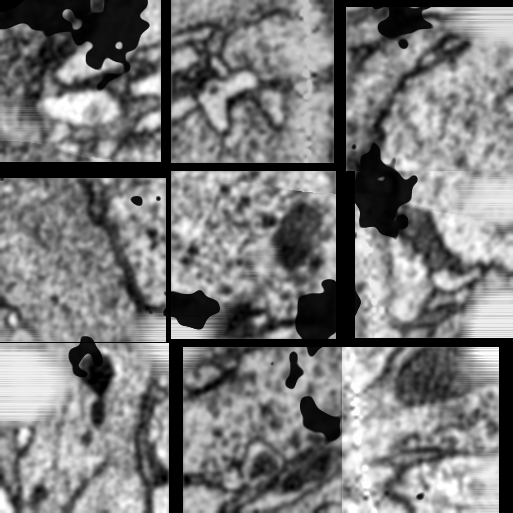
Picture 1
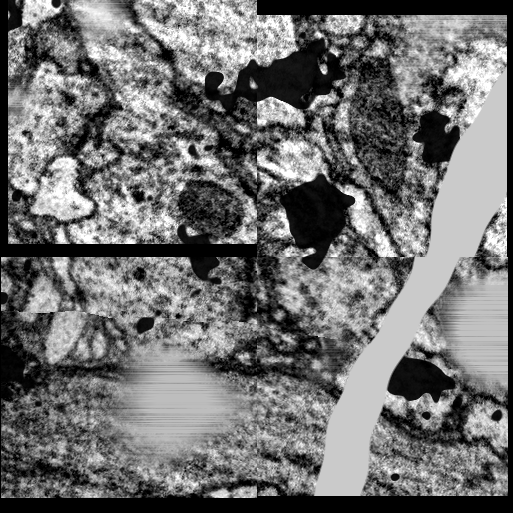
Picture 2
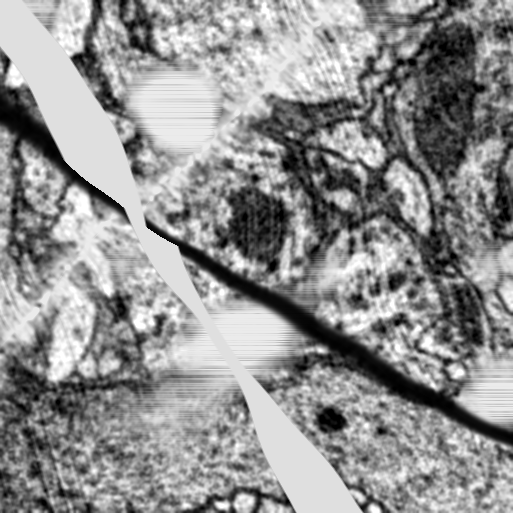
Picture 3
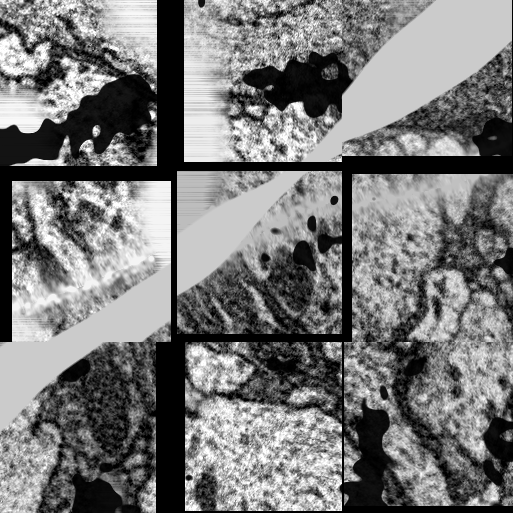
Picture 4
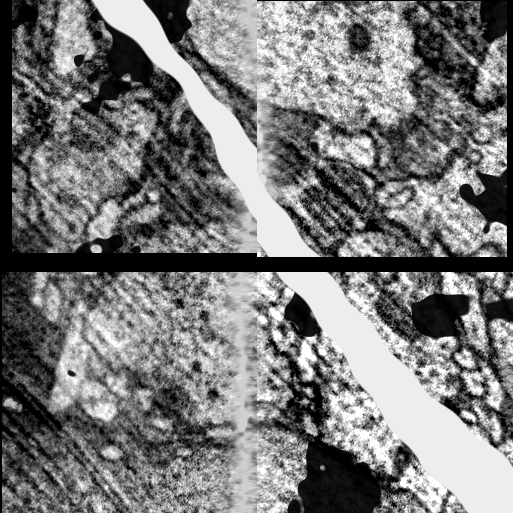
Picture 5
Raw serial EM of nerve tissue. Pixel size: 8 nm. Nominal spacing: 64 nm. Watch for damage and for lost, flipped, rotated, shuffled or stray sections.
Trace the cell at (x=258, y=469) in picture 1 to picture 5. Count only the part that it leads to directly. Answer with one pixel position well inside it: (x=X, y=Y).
(x=466, y=358)

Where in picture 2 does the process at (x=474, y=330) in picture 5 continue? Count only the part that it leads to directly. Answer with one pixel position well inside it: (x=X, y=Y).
(x=362, y=214)

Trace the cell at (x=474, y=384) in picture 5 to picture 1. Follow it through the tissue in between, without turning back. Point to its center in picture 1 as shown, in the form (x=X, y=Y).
(x=231, y=482)

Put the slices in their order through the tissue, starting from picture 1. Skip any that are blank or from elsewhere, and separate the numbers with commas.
1, 3, 2, 4, 5

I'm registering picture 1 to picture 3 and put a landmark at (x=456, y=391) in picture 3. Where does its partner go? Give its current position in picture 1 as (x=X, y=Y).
(x=210, y=490)

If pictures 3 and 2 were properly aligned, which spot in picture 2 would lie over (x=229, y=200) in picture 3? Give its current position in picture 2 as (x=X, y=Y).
(x=173, y=185)

